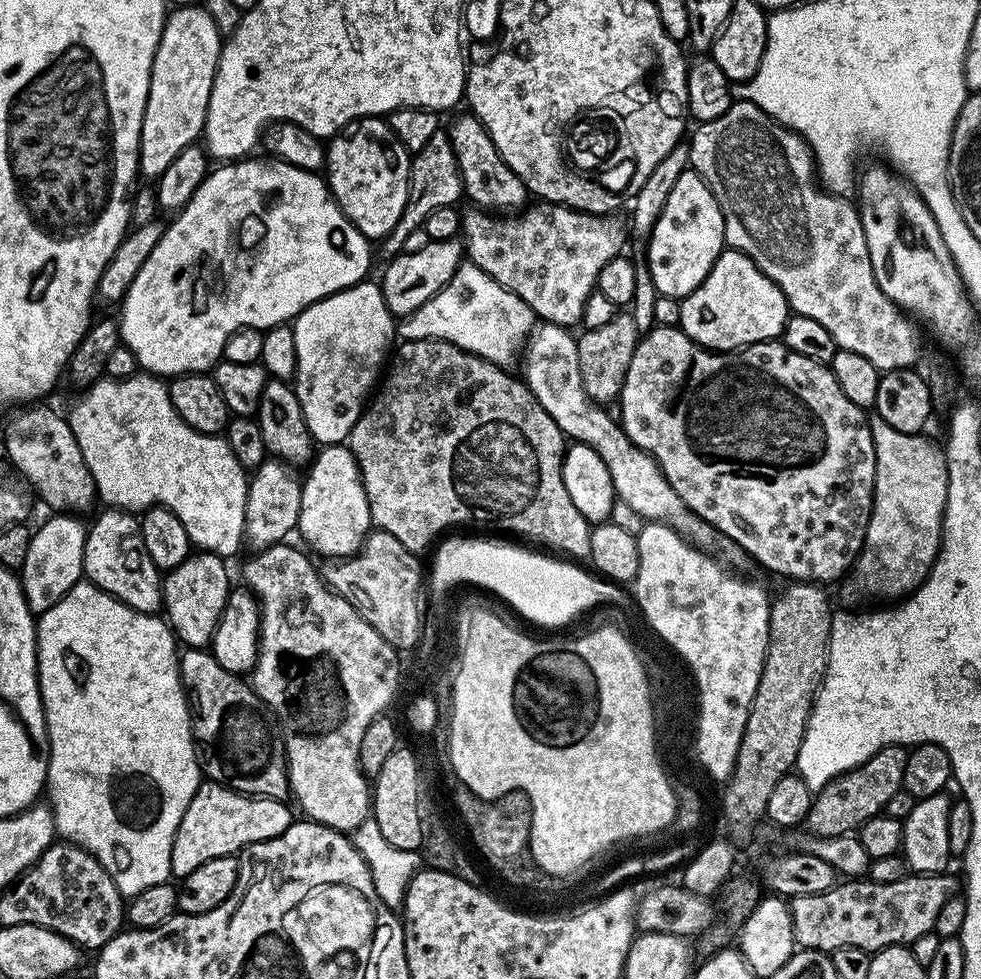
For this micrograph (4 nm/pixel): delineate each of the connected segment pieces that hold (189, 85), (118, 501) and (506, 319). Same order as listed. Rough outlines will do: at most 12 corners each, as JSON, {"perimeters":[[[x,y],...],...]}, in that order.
{"perimeters":[[[167,13],[140,131],[159,178],[201,139],[222,37]],[[152,374],[66,419],[105,505],[168,508],[197,549],[244,540],[249,477]],[[470,262],[419,313],[445,340],[505,370],[530,306]]]}

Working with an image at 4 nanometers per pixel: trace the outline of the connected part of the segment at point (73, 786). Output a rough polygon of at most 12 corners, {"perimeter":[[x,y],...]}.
{"perimeter":[[163,615],[36,620],[57,833],[169,883],[202,783]]}

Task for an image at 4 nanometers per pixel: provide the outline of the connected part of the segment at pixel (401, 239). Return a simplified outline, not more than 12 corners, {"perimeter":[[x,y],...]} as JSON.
{"perimeter":[[436,132],[408,165],[406,210],[379,241],[384,258],[442,206],[464,182],[452,137]]}

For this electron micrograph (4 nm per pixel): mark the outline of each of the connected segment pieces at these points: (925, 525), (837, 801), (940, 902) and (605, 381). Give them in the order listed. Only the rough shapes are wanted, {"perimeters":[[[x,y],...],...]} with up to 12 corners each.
{"perimeters":[[[868,416],[876,481],[853,590],[899,601],[940,553],[948,459]],[[884,747],[815,795],[815,836],[855,833],[903,789],[909,751]],[[949,874],[791,897],[801,949],[873,954],[933,931]],[[631,311],[579,333],[578,370],[597,404],[615,401],[641,333]]]}

